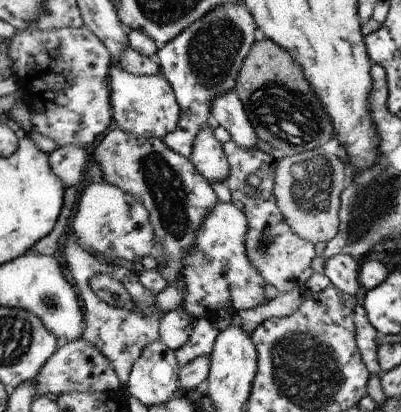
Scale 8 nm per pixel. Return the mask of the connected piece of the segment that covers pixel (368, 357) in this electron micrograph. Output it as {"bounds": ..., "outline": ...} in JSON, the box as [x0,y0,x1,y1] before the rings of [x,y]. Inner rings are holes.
{"bounds":[355,293,381,376],"outline":[[[363,293],[357,294],[357,306],[355,306],[355,332],[357,332],[357,348],[361,352],[361,358],[367,364],[371,374],[381,376],[381,362],[378,360],[377,335],[378,330],[371,324],[362,300]]]}

